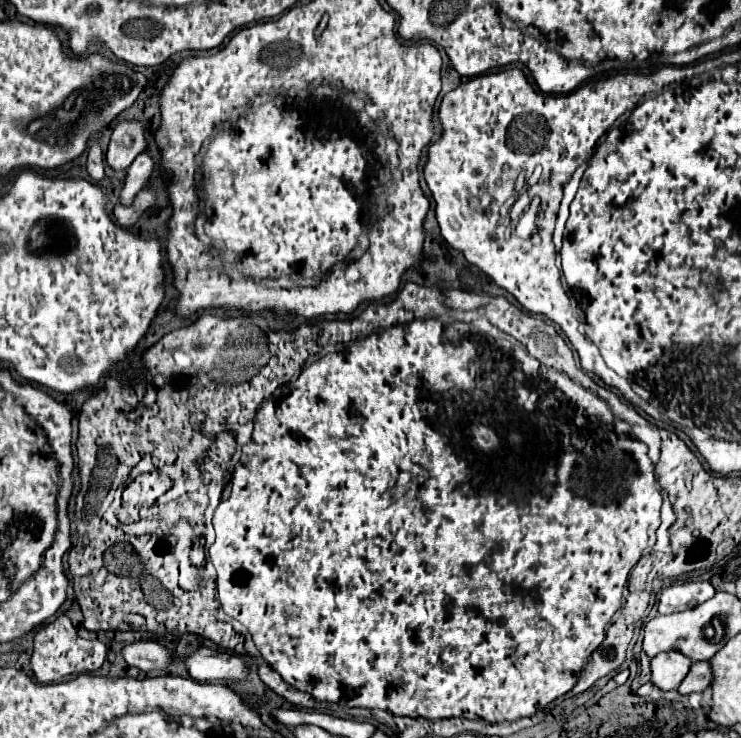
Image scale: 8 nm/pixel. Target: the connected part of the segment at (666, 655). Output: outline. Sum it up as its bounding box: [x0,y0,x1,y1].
[652,652,692,690]

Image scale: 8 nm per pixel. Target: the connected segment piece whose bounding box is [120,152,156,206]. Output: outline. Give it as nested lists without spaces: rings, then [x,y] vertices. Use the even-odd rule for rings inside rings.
[[[142,152],[134,162],[132,166],[128,168],[128,174],[126,174],[126,180],[124,180],[124,188],[120,192],[120,204],[122,206],[130,206],[130,202],[134,200],[134,196],[146,186],[148,178],[152,176],[156,164],[152,160],[150,154]]]

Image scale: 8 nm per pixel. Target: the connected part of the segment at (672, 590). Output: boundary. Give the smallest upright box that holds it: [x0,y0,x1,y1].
[660,582,716,614]

